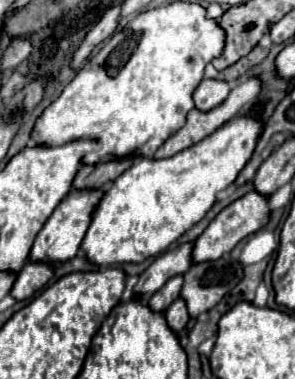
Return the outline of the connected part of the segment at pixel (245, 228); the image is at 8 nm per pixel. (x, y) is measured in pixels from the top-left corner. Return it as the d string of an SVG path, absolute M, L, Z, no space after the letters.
M251 190L245 196L241 196L239 200L235 200L233 204L229 204L227 208L223 208L217 218L205 228L205 232L195 240L195 250L193 250L193 262L207 262L207 260L217 260L223 254L229 254L243 238L259 232L263 226L267 226L271 216L271 208L269 208L269 196Z

